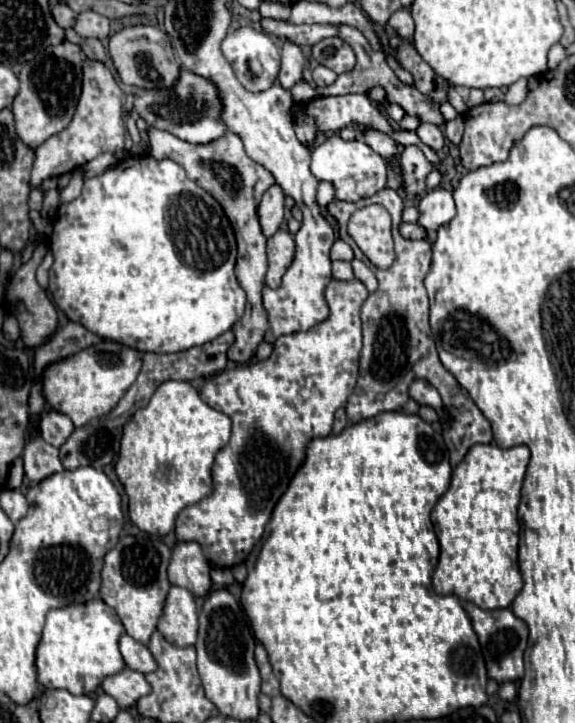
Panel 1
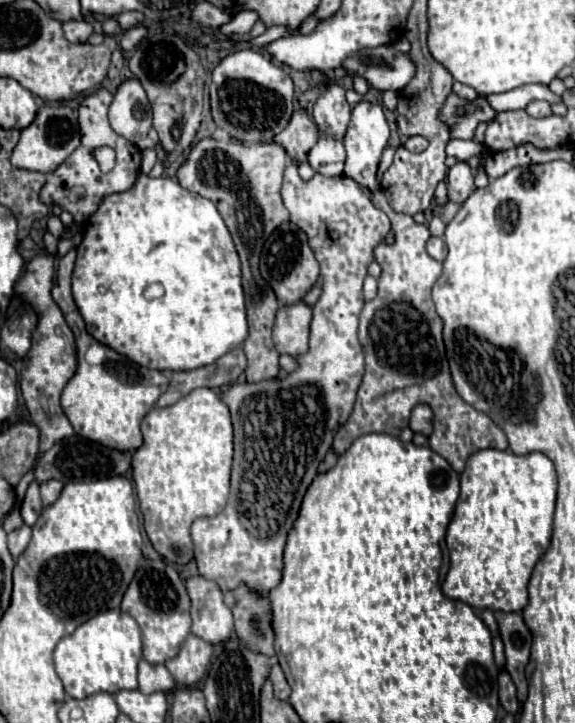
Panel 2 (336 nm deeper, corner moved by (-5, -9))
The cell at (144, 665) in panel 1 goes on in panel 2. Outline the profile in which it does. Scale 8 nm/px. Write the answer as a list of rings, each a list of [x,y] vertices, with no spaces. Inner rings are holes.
[[[140,661],[138,665],[138,689],[142,693],[156,693],[156,691],[162,691],[162,693],[168,693],[176,687],[176,679],[168,673],[168,669],[164,665],[152,665],[148,661]]]

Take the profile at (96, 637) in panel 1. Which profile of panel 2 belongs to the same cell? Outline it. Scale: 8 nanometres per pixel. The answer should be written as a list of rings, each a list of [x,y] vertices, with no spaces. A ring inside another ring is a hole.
[[[110,609],[82,623],[72,635],[64,637],[54,649],[56,673],[64,683],[64,691],[74,699],[84,699],[92,693],[132,691],[138,689],[136,673],[142,659],[142,631],[134,617],[120,609]]]

